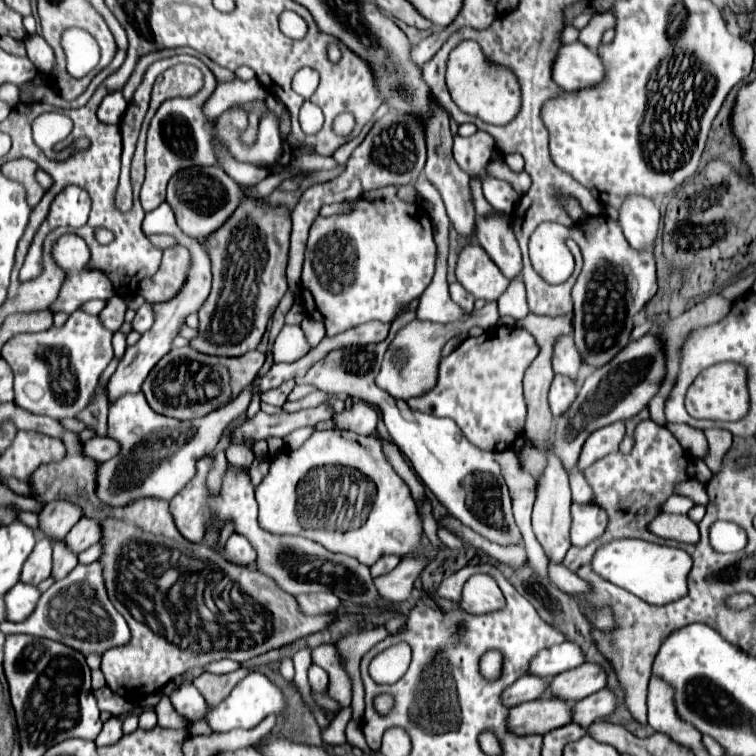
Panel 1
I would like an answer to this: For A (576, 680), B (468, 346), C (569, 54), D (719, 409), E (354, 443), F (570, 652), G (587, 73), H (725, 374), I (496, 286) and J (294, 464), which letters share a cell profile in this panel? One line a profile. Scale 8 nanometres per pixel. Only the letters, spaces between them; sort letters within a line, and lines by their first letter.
A
B
C G
D H
E J
F
I

